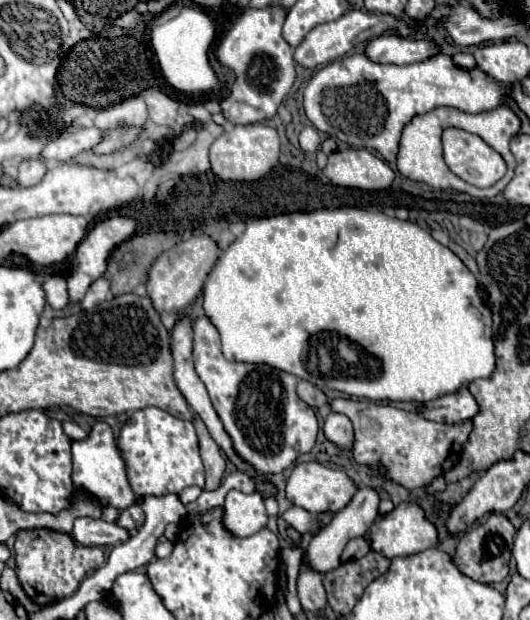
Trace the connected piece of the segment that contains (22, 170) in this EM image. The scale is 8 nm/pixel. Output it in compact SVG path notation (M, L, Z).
M29 159L29 161L23 161L19 165L19 177L17 177L17 183L21 187L33 187L37 185L47 173L47 167L43 161L39 159Z

